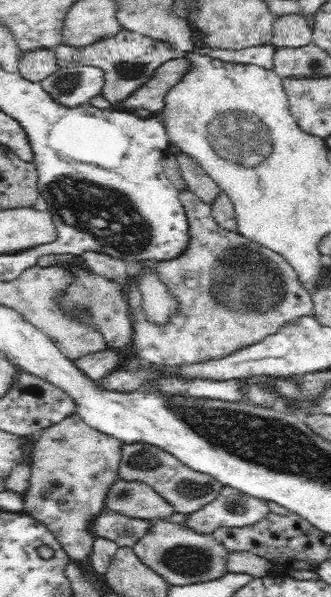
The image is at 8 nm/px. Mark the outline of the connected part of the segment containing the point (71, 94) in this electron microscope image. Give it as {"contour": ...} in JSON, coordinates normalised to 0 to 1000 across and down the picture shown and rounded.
{"contour":[[[302,111],[184,112],[124,141],[181,173],[227,178],[308,159],[320,127],[320,117]]]}

